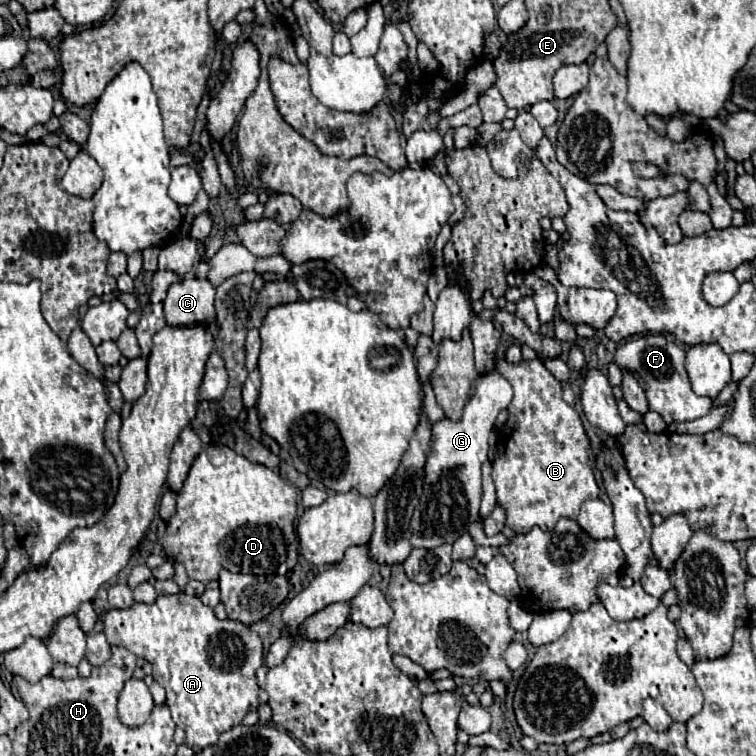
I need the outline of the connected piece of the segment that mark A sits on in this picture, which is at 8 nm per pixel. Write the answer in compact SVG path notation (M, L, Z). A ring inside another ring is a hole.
M185 593L157 597L155 603L133 603L129 609L109 609L107 613L99 615L99 621L103 621L103 633L109 645L125 647L153 665L153 679L163 685L175 723L185 731L185 743L195 753L207 745L213 745L223 731L239 725L247 713L257 711L259 691L255 671L263 665L261 639L239 621L217 619L213 609L203 605L199 597L189 597Z

